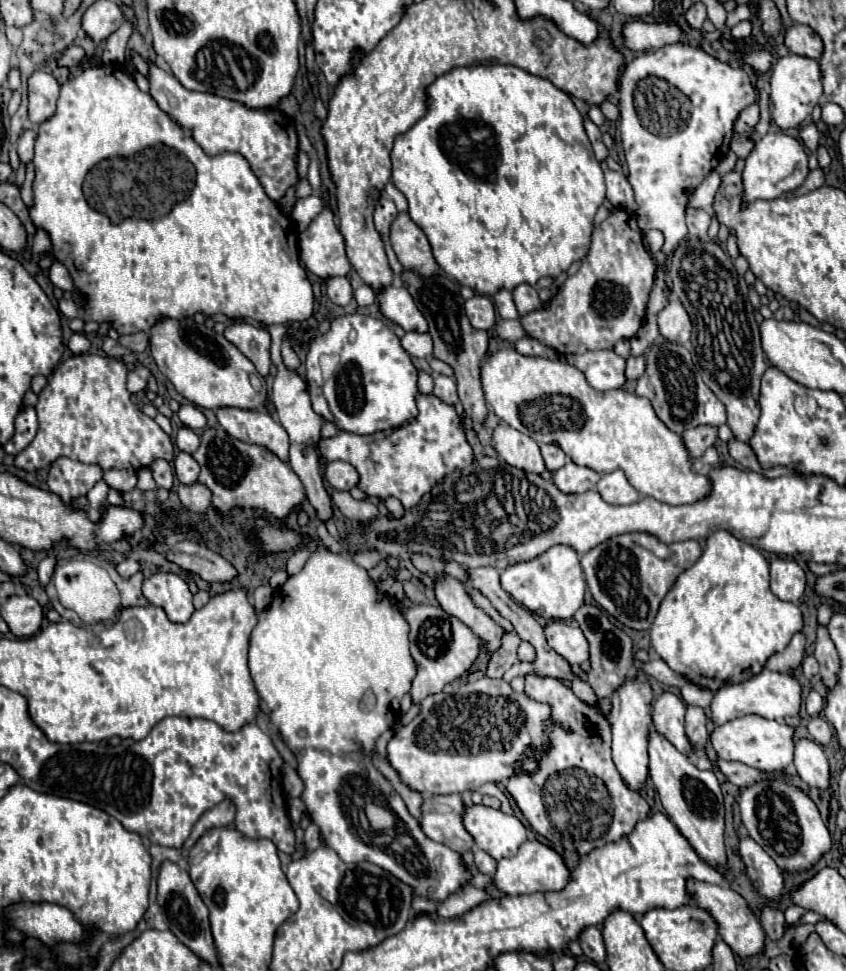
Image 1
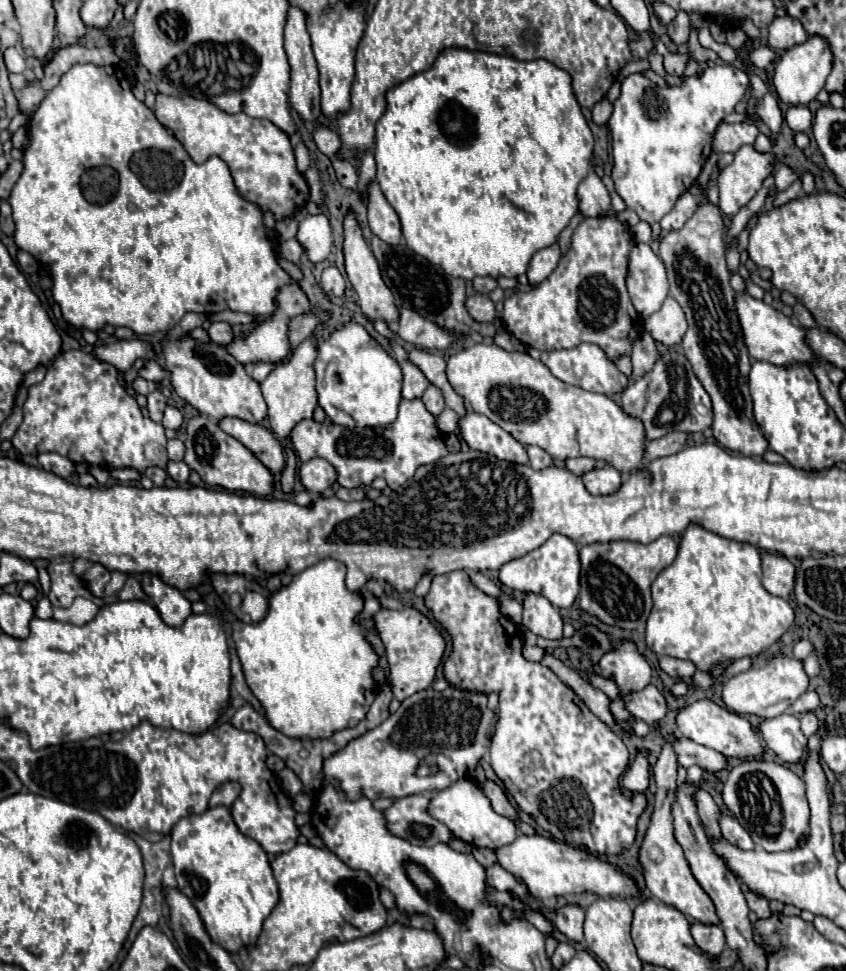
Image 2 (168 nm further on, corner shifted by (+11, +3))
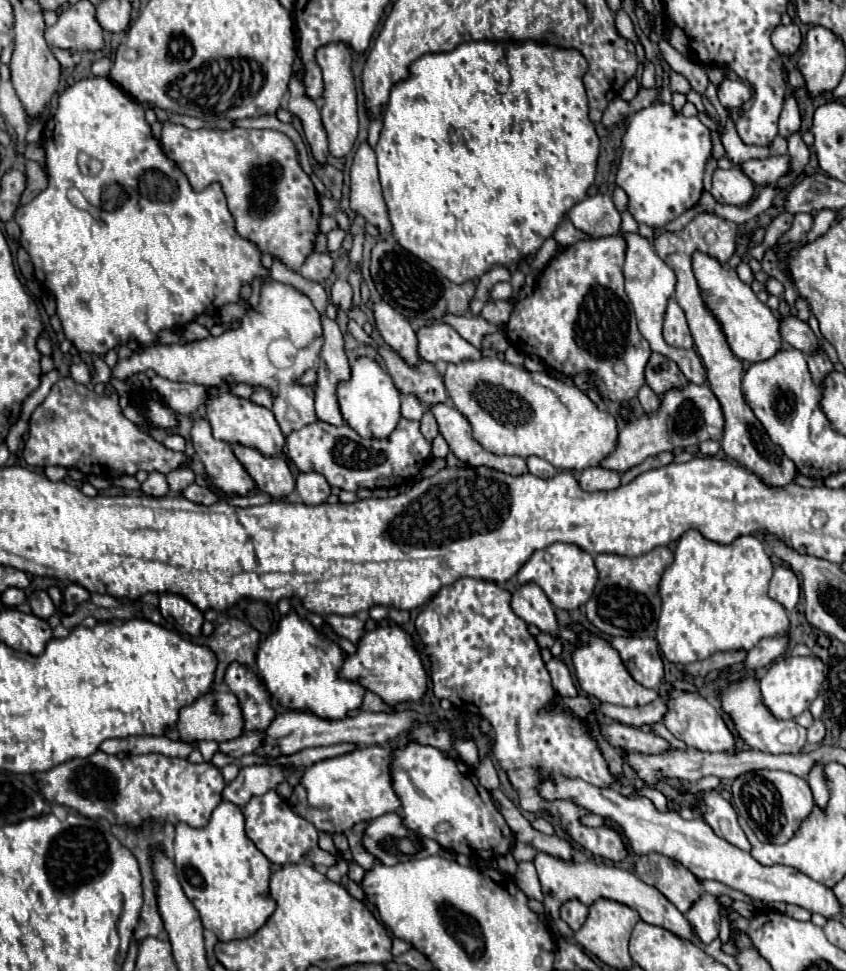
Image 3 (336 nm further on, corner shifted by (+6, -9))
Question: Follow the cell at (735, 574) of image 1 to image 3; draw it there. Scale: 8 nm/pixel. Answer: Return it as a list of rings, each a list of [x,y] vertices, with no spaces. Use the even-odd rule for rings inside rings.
[[[689,530],[679,538],[675,550],[675,562],[663,572],[659,594],[661,594],[661,616],[655,632],[655,640],[665,660],[673,664],[689,664],[705,660],[715,652],[751,650],[761,638],[773,638],[789,632],[789,616],[781,604],[769,598],[767,588],[773,574],[769,556],[763,550],[763,542],[757,536],[741,536],[733,544],[723,546],[701,536],[699,530]]]

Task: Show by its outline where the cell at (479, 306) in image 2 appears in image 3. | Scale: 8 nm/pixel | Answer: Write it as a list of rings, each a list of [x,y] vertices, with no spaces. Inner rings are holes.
[[[491,300],[491,302],[487,302],[485,306],[483,306],[483,310],[481,310],[481,318],[485,318],[489,324],[493,324],[493,326],[497,326],[497,328],[503,328],[505,324],[507,324],[507,320],[509,320],[509,314],[511,314],[511,302],[507,302],[507,300]]]

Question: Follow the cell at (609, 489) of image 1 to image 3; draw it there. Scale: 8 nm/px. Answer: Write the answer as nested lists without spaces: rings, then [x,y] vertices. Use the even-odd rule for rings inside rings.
[[[595,466],[581,472],[579,484],[587,492],[609,492],[617,490],[621,486],[621,480],[617,472],[605,472],[601,466]]]

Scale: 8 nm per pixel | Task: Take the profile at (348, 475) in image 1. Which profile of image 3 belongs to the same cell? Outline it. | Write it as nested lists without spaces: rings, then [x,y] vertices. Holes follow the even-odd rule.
[[[317,472],[297,476],[297,492],[305,504],[323,504],[331,496],[331,486]]]

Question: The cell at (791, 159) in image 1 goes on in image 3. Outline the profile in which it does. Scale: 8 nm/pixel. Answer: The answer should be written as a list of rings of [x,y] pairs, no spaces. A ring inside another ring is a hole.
[[[739,168],[715,170],[711,196],[719,204],[747,206],[753,200],[753,194],[755,194],[755,184]]]

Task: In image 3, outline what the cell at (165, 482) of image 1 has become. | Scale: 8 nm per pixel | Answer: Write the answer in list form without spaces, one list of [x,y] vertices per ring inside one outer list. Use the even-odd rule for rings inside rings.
[[[151,472],[149,478],[141,484],[141,490],[147,496],[167,496],[171,492],[165,474],[159,474],[159,472]]]

